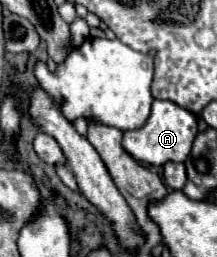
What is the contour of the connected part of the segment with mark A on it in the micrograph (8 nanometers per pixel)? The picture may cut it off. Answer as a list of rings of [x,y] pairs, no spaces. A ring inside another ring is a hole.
[[[154,101],[150,119],[140,129],[124,131],[122,145],[140,163],[148,165],[164,165],[168,161],[180,163],[186,161],[196,133],[198,133],[198,119],[194,113],[172,101]]]

